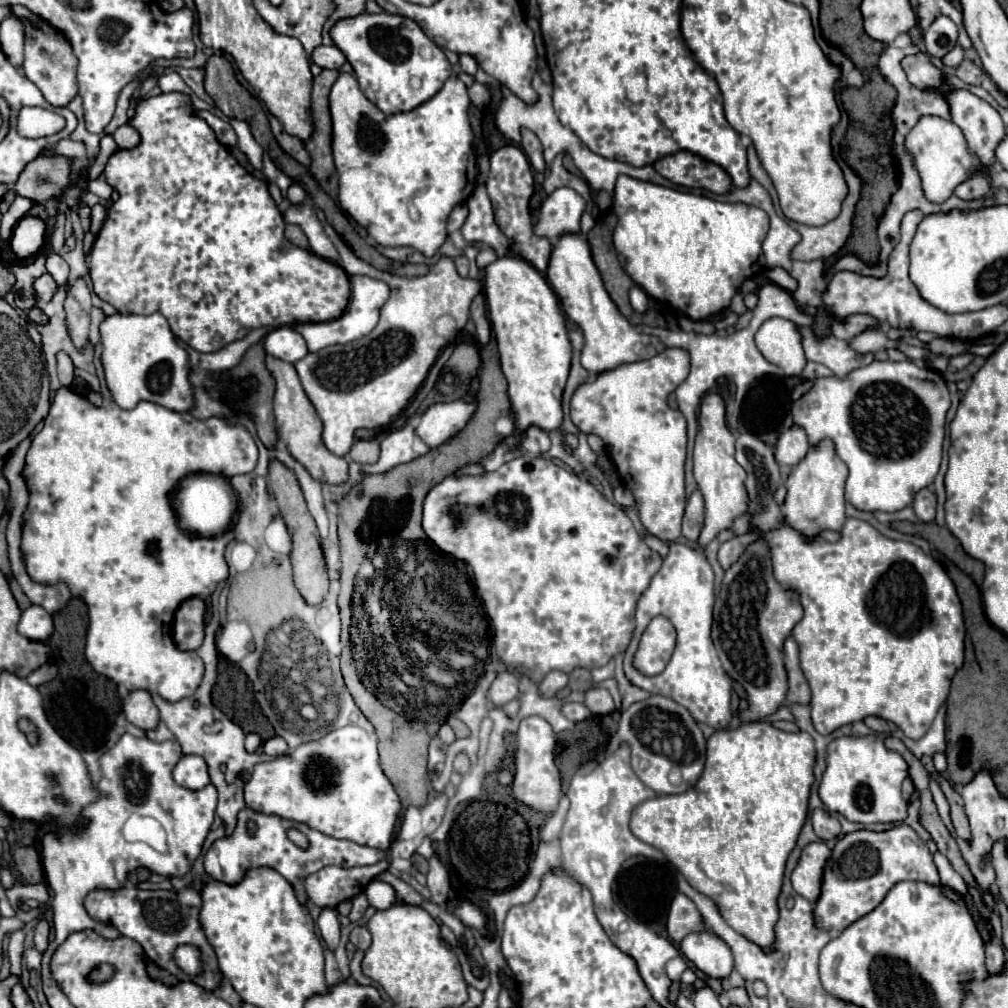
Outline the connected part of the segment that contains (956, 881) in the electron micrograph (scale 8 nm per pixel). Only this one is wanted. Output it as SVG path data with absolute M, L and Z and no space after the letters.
M936 851L932 857L934 857L934 865L936 865L938 873L940 873L942 885L948 887L948 889L952 889L952 891L956 891L956 893L960 893L960 895L964 895L964 893L968 891L968 887L966 887L964 879L952 869L950 861L948 861L940 851Z

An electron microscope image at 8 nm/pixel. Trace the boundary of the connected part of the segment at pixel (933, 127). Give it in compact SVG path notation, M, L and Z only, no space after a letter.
M920 117L918 125L906 135L904 147L918 169L924 197L934 203L944 203L962 181L968 181L976 171L984 171L978 157L970 153L962 129L942 117Z

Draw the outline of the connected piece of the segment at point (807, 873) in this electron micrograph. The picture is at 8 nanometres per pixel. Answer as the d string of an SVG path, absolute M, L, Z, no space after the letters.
M810 843L792 873L792 885L794 891L802 897L806 897L810 903L816 903L820 897L820 885L822 885L822 873L824 865L830 857L830 849L826 843Z

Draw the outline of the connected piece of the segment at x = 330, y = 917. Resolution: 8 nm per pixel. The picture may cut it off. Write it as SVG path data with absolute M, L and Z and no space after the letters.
M322 909L322 913L318 915L318 927L320 933L328 945L330 951L334 951L338 947L340 941L340 923L338 923L338 911L336 909Z

